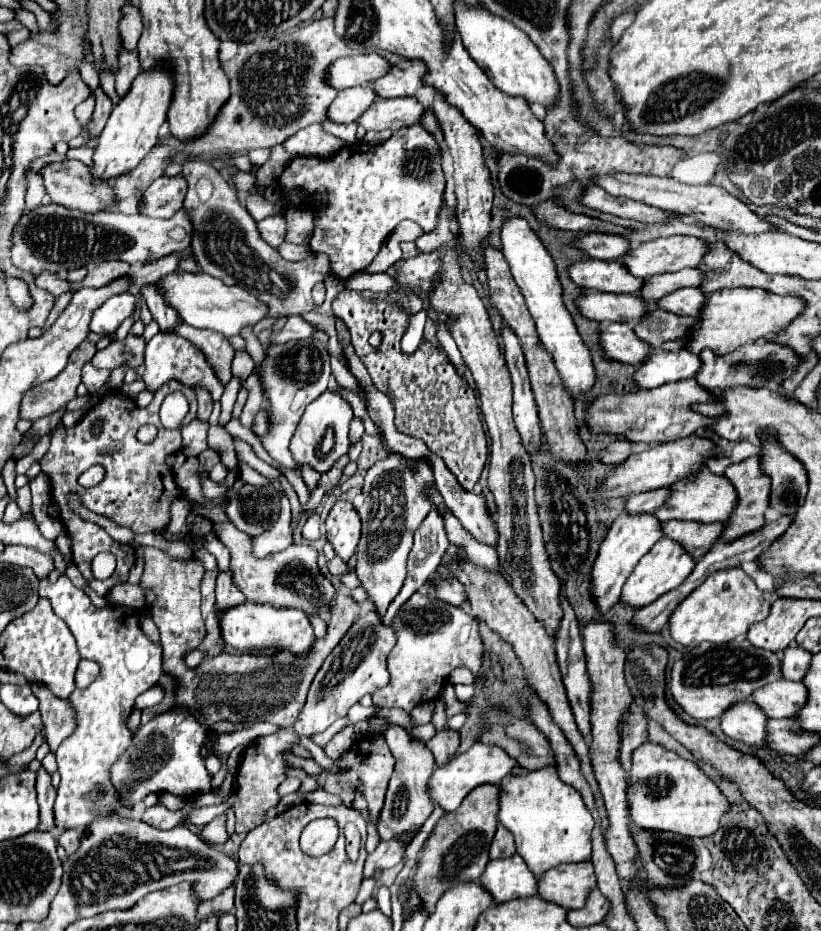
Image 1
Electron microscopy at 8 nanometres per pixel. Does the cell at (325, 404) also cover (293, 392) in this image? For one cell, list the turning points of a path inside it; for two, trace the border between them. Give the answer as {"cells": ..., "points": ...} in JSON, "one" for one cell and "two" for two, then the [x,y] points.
{"cells":"two","points":[[301,466],[294,459],[290,451],[289,444],[291,438],[294,436],[296,427],[306,407],[328,388]]}

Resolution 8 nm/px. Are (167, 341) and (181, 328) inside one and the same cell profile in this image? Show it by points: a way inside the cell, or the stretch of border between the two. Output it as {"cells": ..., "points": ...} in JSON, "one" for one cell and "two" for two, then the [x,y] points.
{"cells":"two","points":[[172,331],[180,335],[180,337],[191,341],[198,349],[201,349],[201,352],[206,355],[208,363],[215,367],[220,381],[225,386]]}

